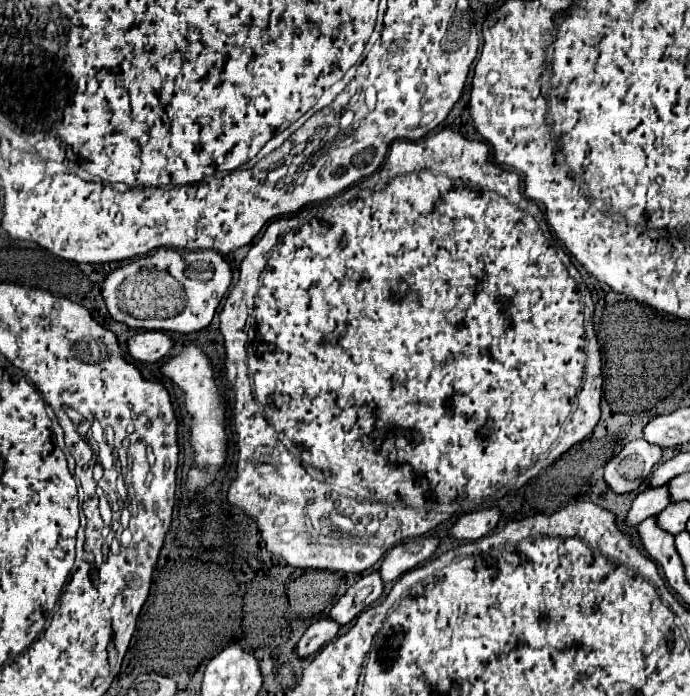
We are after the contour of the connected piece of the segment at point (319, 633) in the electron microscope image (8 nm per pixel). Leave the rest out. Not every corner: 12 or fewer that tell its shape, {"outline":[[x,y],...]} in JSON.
{"outline":[[330,618],[308,626],[296,654],[308,658],[336,638],[338,624]]}

